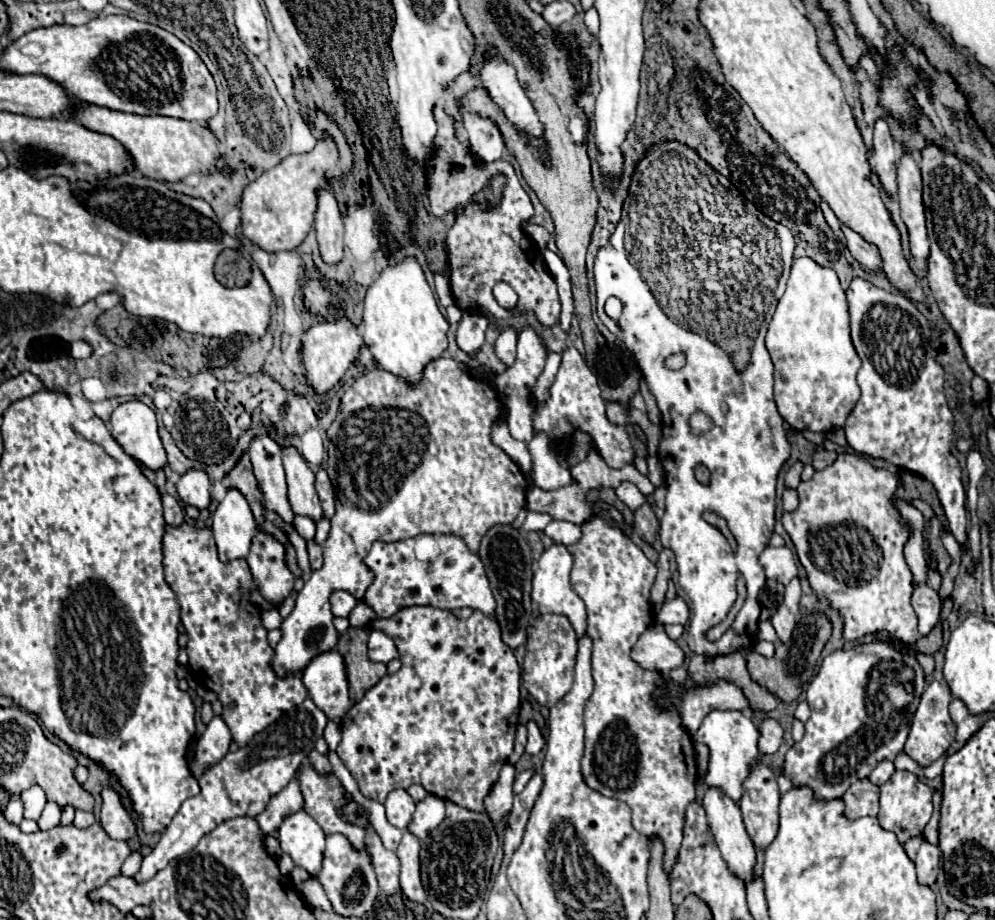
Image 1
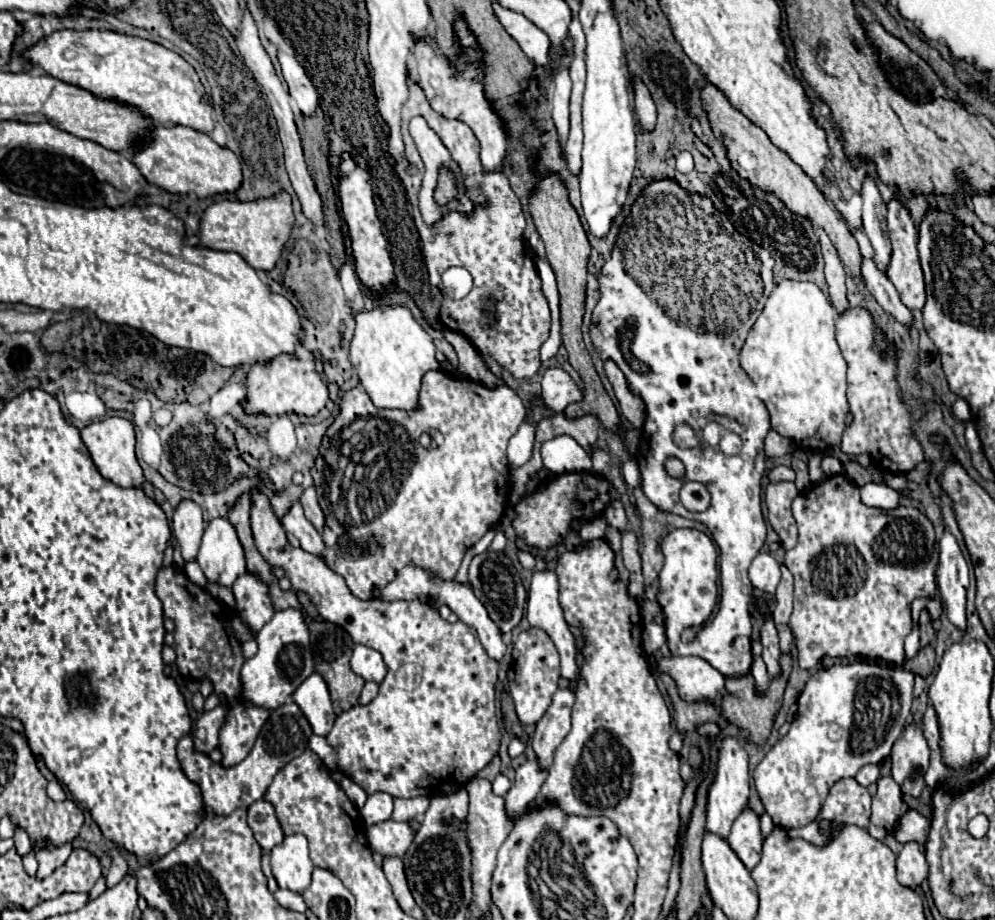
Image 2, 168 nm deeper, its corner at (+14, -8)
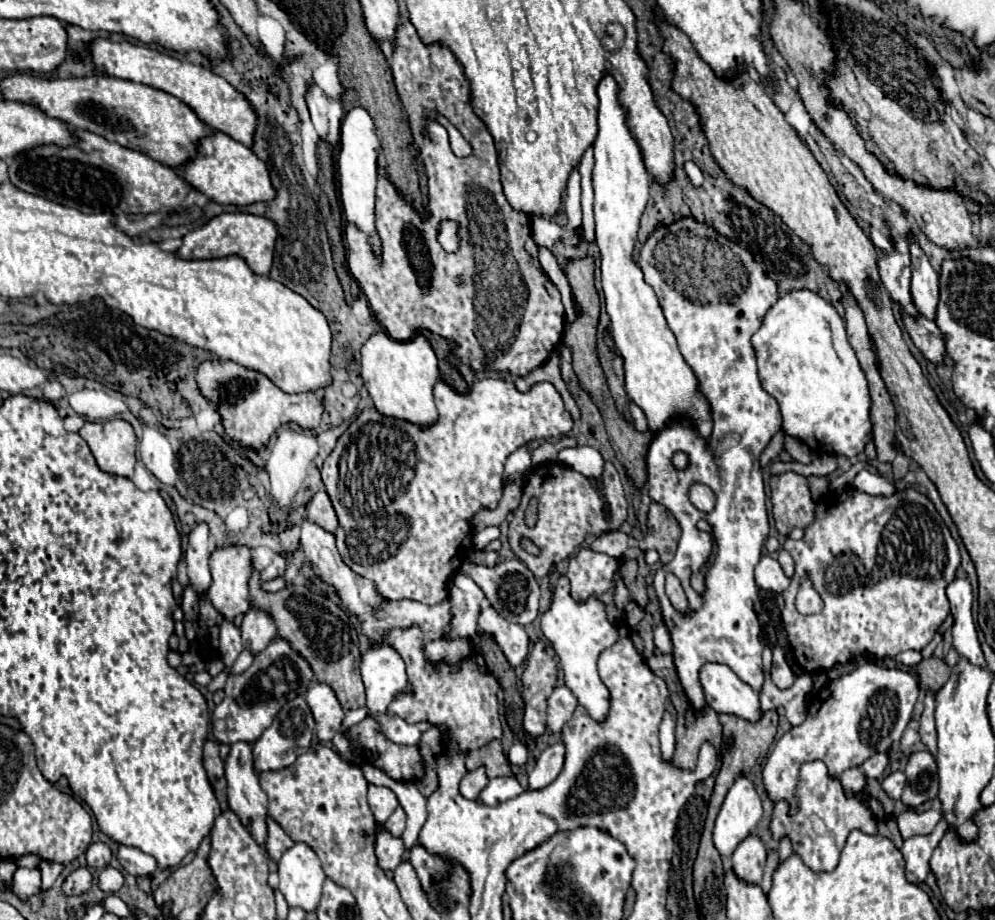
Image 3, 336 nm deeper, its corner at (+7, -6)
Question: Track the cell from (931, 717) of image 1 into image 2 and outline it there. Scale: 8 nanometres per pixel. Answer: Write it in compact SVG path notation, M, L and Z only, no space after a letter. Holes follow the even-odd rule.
M920 721L908 723L900 739L894 743L890 759L892 759L892 777L898 785L904 785L906 789L908 779L916 783L916 787L908 787L908 793L912 797L918 797L922 793L924 787L922 775L928 769L928 757L930 747L922 733L922 723Z

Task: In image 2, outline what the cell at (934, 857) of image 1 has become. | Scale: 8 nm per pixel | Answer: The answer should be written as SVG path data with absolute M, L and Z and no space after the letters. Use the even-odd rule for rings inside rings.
M906 843L896 857L898 881L910 889L916 889L928 877L928 863L918 843Z

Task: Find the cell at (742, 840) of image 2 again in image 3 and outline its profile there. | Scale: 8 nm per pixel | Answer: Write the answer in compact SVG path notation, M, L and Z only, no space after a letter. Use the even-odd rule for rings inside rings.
M753 833L749 835L733 853L731 857L731 871L741 879L743 883L759 885L763 879L767 851L763 841Z

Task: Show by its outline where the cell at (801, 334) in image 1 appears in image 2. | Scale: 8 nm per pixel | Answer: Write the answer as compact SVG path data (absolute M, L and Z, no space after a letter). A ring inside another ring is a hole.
M782 281L770 293L762 315L750 329L740 353L740 365L756 383L758 399L766 405L772 429L806 451L840 445L848 401L846 401L846 361L834 337L834 307L822 289L810 281Z

